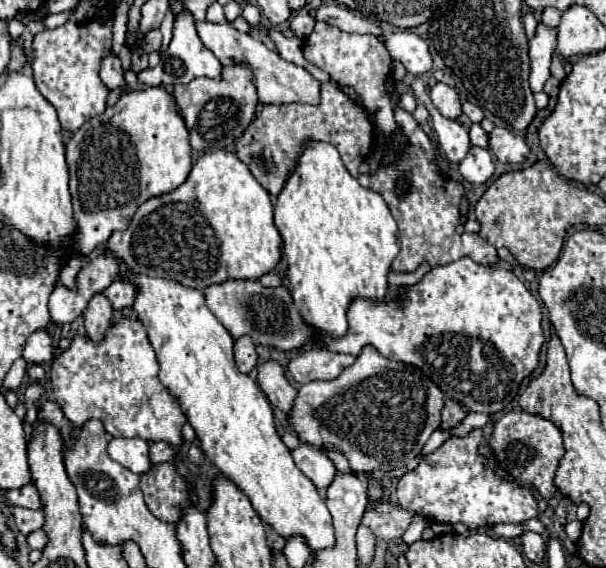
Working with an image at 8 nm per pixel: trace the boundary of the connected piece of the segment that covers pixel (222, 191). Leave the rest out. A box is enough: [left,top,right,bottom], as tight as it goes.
[49,150,283,326]

